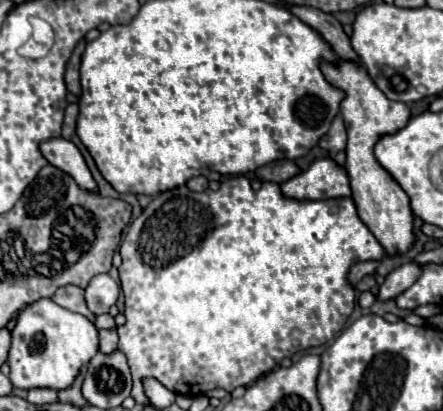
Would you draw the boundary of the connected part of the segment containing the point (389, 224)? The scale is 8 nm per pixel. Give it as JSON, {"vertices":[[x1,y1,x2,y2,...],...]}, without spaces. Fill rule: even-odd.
{"vertices":[[338,58,338,62,320,62,320,70,332,86,346,94,340,102,340,114,348,132,344,168,350,178,352,200,358,208,358,216,388,254,406,252,414,242,414,214,410,210,410,200,408,194,392,180,392,176,376,162,374,144,382,134,392,134,404,128,410,120,410,108,404,102,388,100,372,82,366,68,356,60]]}

